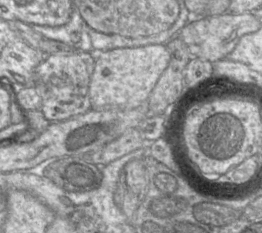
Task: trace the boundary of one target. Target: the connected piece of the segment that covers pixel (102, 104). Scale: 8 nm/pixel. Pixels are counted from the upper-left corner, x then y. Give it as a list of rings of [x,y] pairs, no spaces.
[[[165,44],[116,48],[95,54],[95,68],[89,84],[92,109],[131,109],[145,102],[170,62]]]

